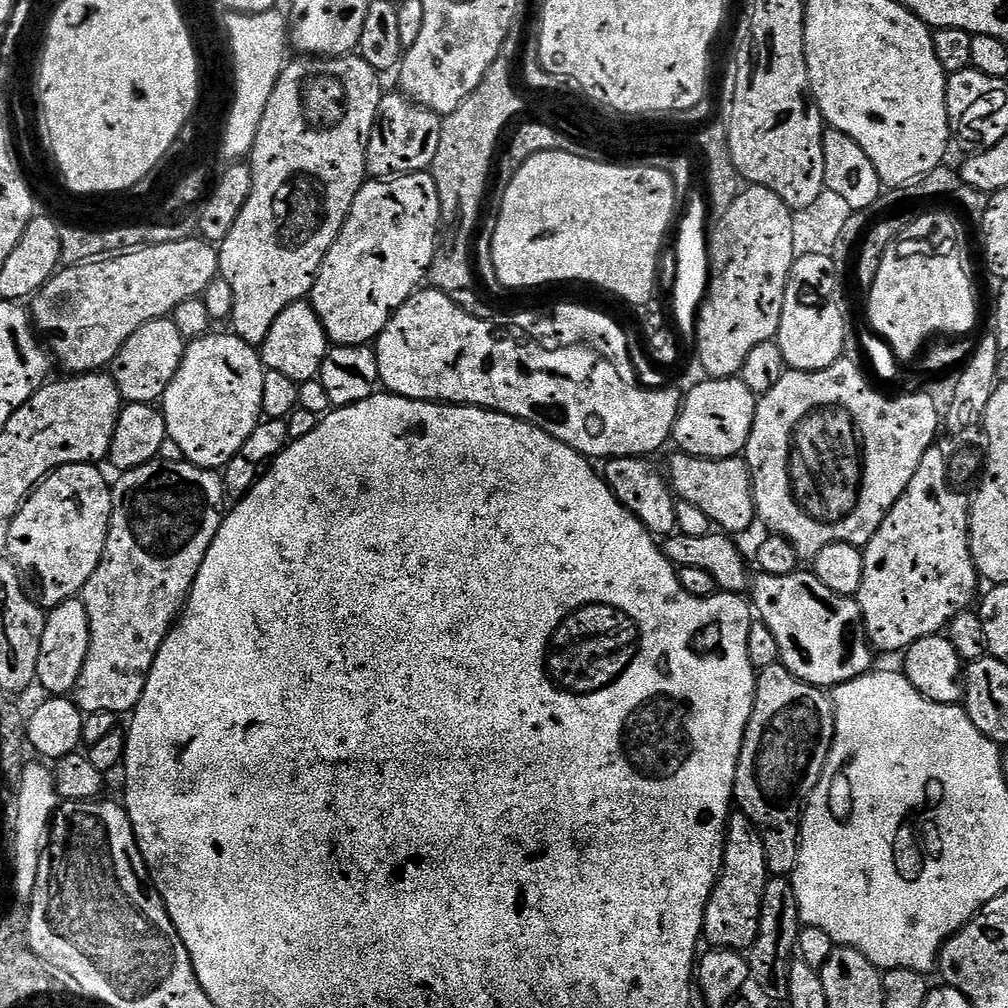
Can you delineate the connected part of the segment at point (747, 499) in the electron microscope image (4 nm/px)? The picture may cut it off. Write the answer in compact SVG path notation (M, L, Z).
M673 451L668 460L666 476L673 492L683 503L698 506L712 519L713 525L725 534L744 532L752 523L757 523L758 509L752 474L743 459L727 456L724 460L689 456L687 452Z

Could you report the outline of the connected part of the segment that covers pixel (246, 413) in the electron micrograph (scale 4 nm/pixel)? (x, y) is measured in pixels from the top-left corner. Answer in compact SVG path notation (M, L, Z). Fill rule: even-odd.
M231 331L199 336L184 349L178 374L162 397L168 438L182 446L184 459L200 468L223 470L261 424L265 367L253 345Z

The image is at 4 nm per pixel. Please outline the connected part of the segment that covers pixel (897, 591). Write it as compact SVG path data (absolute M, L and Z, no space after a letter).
M943 440L928 447L910 486L906 486L904 497L889 510L882 526L878 526L874 538L863 549L864 577L858 599L869 641L873 649L879 651L881 648L884 652L900 654L914 642L937 635L947 629L953 616L969 611L977 599L978 573L972 560L968 527L971 526L974 485L982 472L982 456L972 448L959 448L954 441Z

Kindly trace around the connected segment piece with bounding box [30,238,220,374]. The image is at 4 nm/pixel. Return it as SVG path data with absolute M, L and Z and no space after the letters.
M203 238L166 242L61 267L52 280L31 297L30 311L37 325L53 324L56 327L56 341L50 344L50 352L58 361L59 367L61 364L65 368L65 373L98 372L111 365L118 350L122 350L126 338L130 338L138 326L151 320L171 317L175 308L182 306L182 302L195 296L203 297L206 286L210 286L219 271L220 253L215 243Z

